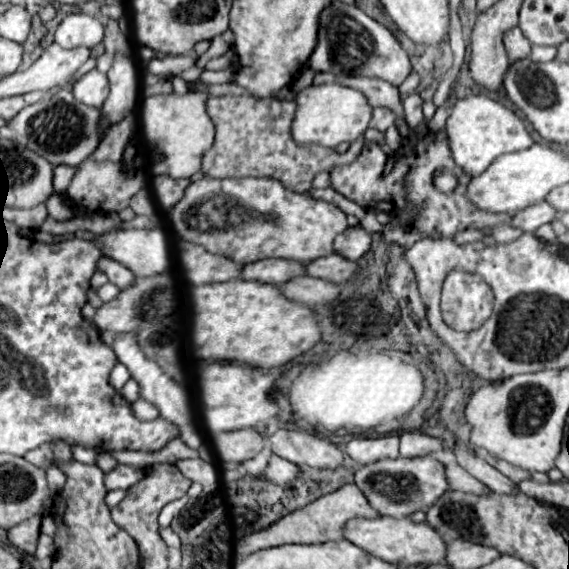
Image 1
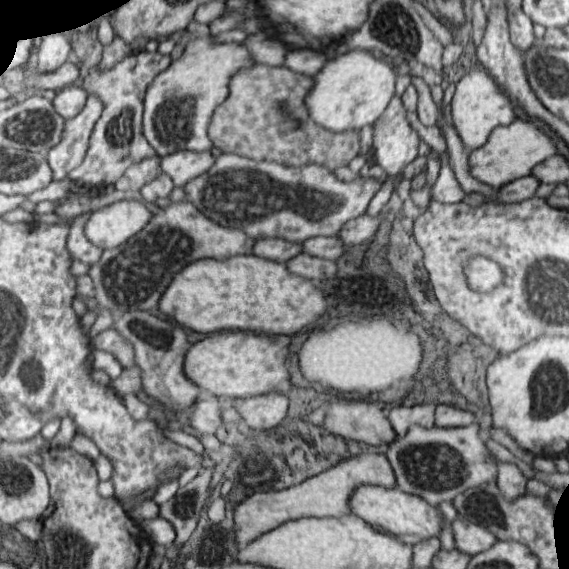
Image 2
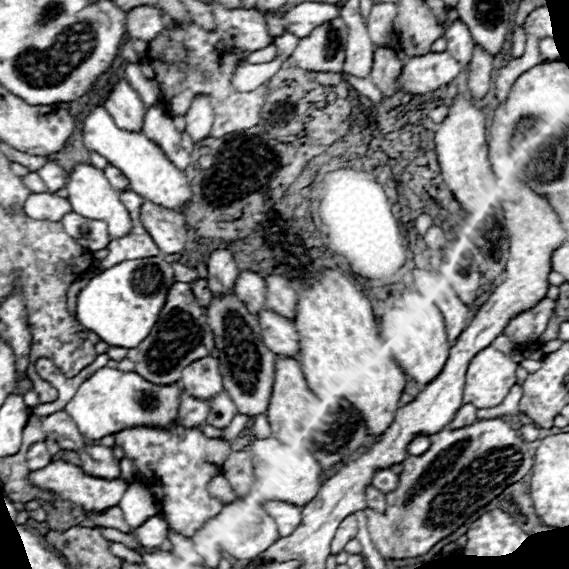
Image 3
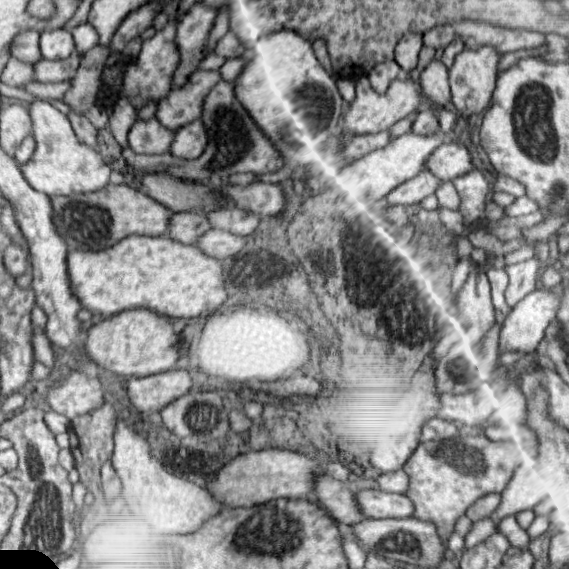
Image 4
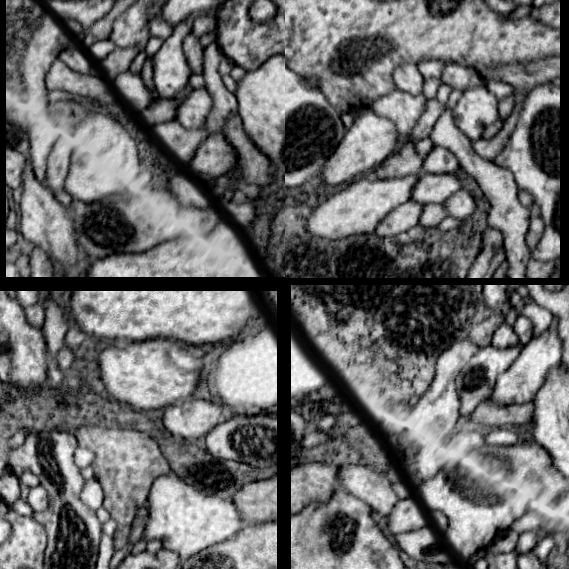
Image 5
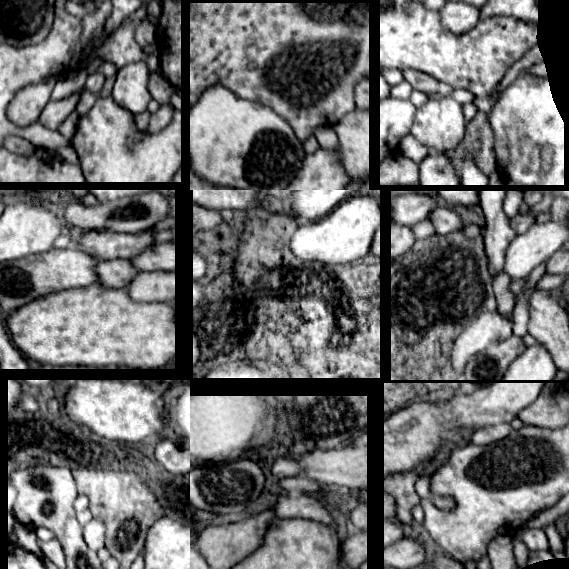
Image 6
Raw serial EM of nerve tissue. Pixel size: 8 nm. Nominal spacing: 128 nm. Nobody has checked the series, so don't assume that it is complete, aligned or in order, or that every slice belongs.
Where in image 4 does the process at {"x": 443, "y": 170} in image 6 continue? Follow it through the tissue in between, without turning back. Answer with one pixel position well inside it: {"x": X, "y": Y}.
{"x": 425, "y": 122}

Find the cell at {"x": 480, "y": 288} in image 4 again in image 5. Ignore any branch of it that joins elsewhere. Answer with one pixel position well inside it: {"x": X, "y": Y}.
{"x": 491, "y": 255}

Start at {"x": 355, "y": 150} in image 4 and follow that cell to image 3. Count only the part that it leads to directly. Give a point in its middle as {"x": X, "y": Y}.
{"x": 167, "y": 228}

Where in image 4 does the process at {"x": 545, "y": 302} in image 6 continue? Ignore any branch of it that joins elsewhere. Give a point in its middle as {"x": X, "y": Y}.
{"x": 559, "y": 455}

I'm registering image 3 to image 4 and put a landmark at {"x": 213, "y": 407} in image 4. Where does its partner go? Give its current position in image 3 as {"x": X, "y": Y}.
{"x": 438, "y": 256}

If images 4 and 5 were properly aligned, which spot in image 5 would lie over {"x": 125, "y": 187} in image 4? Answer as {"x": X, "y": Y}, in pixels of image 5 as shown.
{"x": 152, "y": 185}

